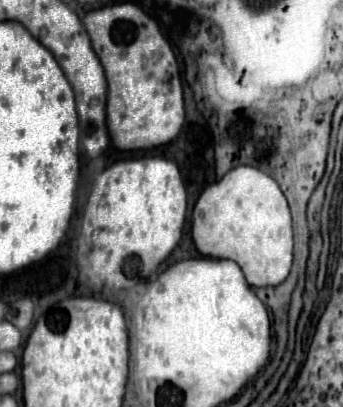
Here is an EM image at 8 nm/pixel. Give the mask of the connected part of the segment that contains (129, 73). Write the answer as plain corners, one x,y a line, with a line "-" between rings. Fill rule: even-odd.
132,2
92,10
82,20
108,80
106,122
118,150
146,150
172,142
186,115
182,76
166,38
154,18

